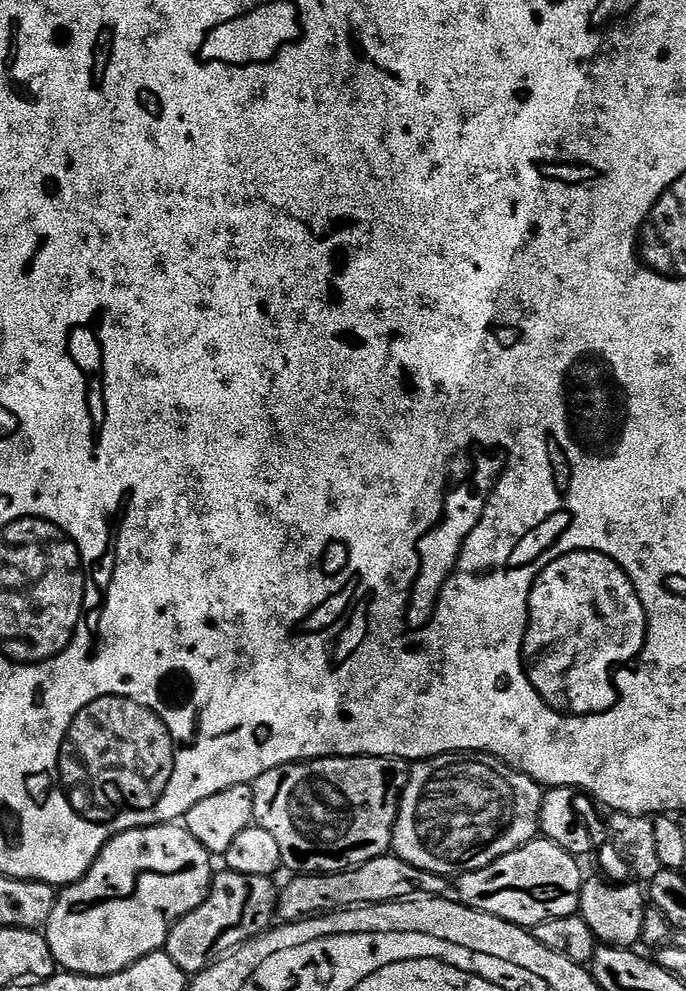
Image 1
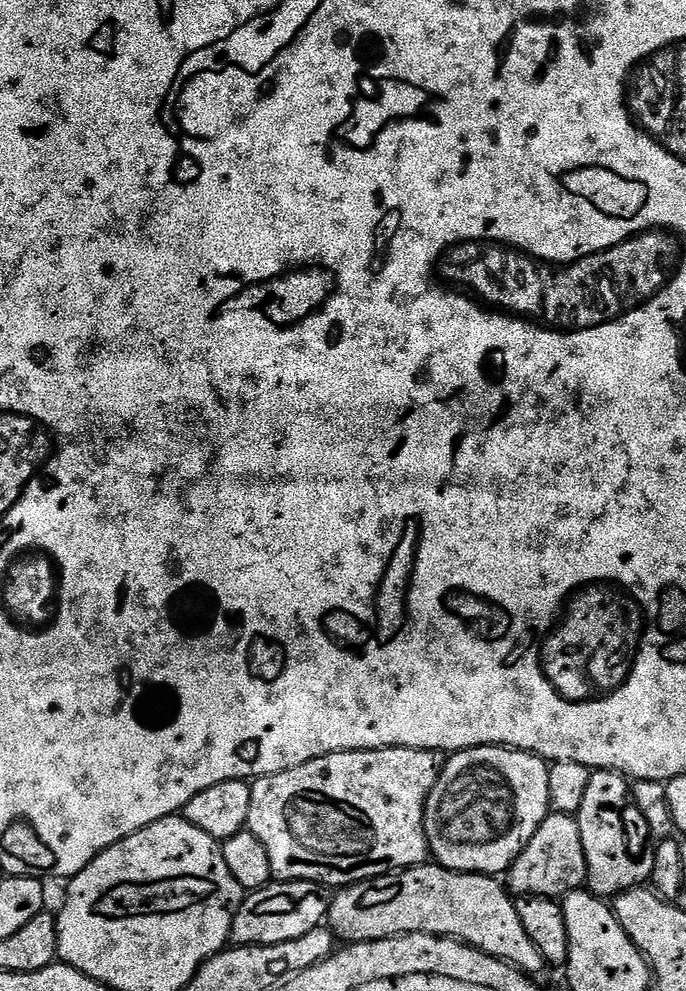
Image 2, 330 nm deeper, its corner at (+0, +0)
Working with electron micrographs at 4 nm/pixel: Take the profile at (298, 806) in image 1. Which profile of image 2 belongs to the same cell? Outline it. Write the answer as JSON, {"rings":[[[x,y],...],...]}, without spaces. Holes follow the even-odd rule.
{"rings":[[[375,748],[374,750],[366,750],[365,752],[335,752],[334,754],[326,754],[322,758],[314,758],[310,762],[306,762],[302,766],[294,766],[285,772],[279,772],[273,776],[262,776],[253,781],[252,793],[250,794],[250,814],[248,815],[247,831],[254,834],[254,838],[258,838],[258,842],[262,842],[262,846],[266,846],[266,854],[270,854],[270,866],[272,867],[273,877],[277,881],[286,880],[305,880],[306,882],[314,882],[315,884],[323,884],[332,890],[339,890],[348,887],[350,884],[361,884],[363,880],[373,880],[379,876],[387,876],[389,872],[398,872],[406,868],[415,868],[429,859],[428,839],[426,838],[426,830],[424,829],[424,807],[428,801],[428,795],[438,782],[438,778],[444,770],[445,753],[431,752],[430,750],[422,750],[421,748]]]}

